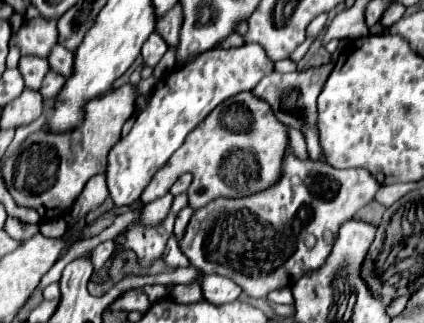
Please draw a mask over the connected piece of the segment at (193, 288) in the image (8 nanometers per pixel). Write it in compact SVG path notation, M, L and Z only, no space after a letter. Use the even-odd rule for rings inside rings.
M176 285L172 297L178 303L196 303L202 299L202 291L198 285Z

